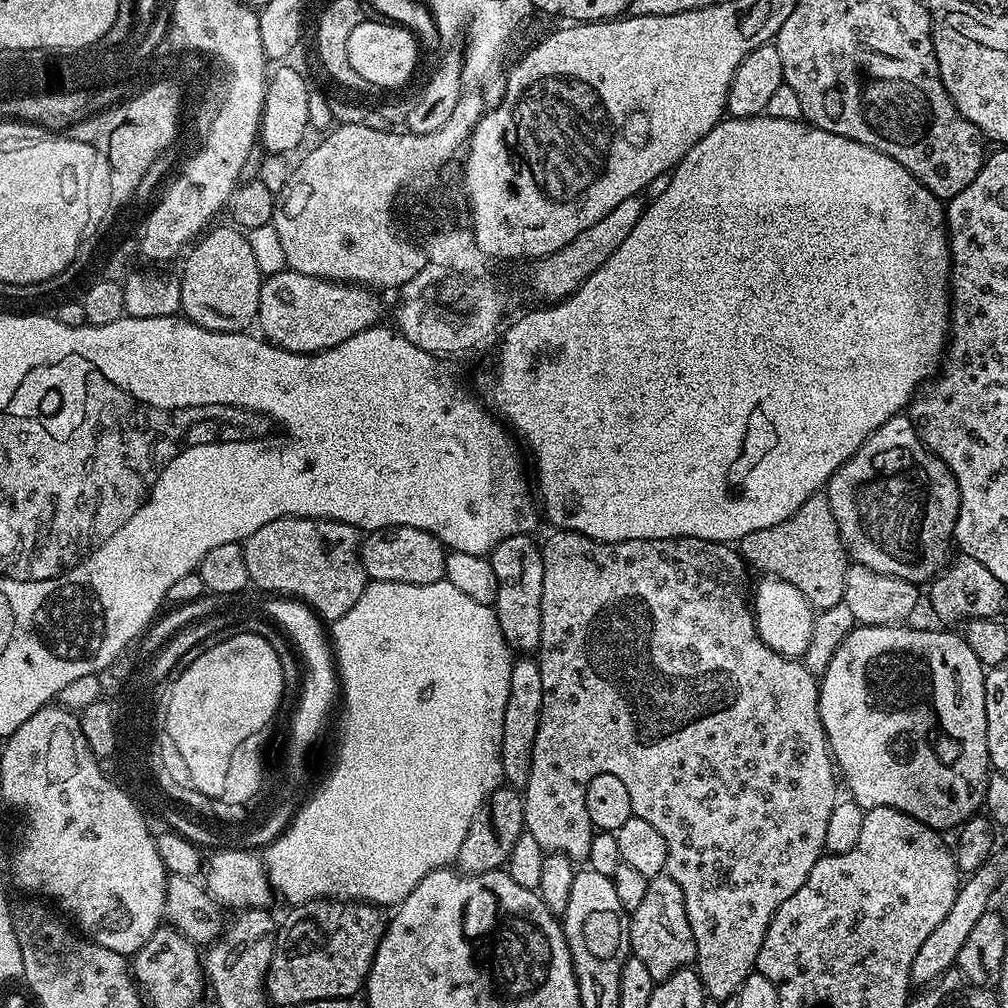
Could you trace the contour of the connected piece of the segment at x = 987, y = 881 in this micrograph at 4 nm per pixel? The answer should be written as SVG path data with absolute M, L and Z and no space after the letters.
M995 862L983 864L979 870L971 873L963 881L960 893L954 898L954 906L950 906L950 914L941 922L934 934L918 946L918 954L914 958L912 967L912 984L916 986L927 986L936 983L946 972L953 971L958 950L962 950L962 945L966 943L966 937L970 934L970 929L977 924L978 918L990 910L988 904L992 900L992 895L996 892L996 887L1000 884L1000 879L1004 876L1004 868Z

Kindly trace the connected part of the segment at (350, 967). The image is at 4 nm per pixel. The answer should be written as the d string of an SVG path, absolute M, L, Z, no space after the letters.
M311 900L287 909L288 917L279 925L272 964L268 968L266 991L273 1005L303 1006L311 1000L343 1000L352 998L363 989L374 954L384 937L386 916L374 904L347 900Z

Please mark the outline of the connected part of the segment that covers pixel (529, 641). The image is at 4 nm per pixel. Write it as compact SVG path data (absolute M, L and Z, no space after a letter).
M531 535L511 536L493 548L490 559L494 575L498 578L498 598L494 605L498 626L506 638L509 648L520 654L532 654L539 649L542 634L542 578L544 577L544 557L539 543L532 541Z

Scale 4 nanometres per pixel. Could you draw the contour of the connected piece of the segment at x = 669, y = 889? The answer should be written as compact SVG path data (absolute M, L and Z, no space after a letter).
M661 874L649 879L642 906L630 913L630 938L631 955L646 965L646 970L650 970L657 982L665 980L680 968L689 967L695 961L694 930L690 930L690 918L686 918L686 902L674 878Z

